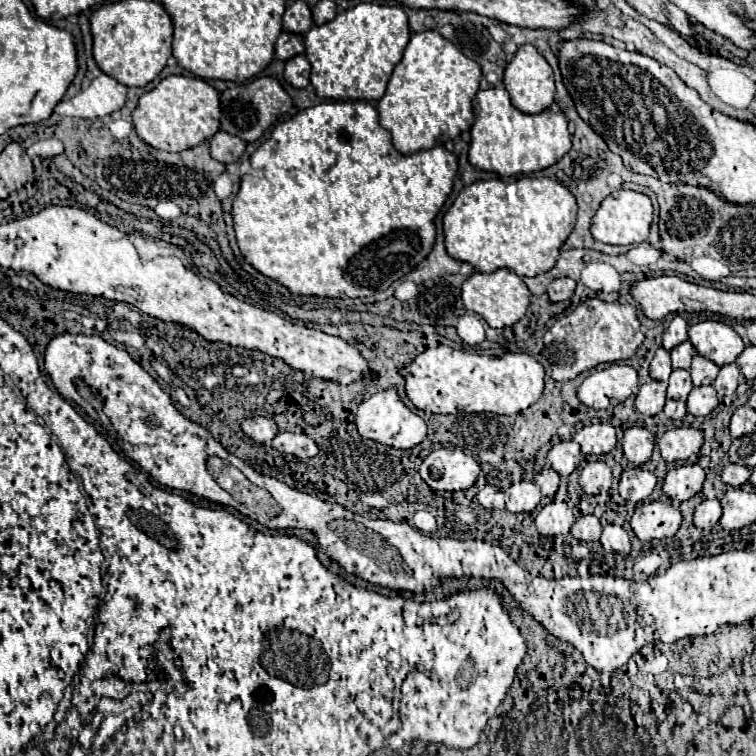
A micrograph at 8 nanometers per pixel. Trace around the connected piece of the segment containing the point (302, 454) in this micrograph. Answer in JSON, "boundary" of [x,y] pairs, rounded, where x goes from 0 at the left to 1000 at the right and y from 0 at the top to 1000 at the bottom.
{"boundary":[[[368,571],[360,582],[360,593],[399,608],[421,601],[421,590],[415,587],[415,582],[410,582],[405,574],[386,574],[386,571]]]}

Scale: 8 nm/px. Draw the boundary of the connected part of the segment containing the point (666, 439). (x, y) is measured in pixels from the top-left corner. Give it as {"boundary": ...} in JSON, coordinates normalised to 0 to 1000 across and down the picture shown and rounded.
{"boundary":[[[902,563],[902,566],[884,569],[870,582],[870,595],[881,611],[897,611],[897,608],[910,608],[913,603],[923,601],[929,585],[931,579],[926,569]]]}

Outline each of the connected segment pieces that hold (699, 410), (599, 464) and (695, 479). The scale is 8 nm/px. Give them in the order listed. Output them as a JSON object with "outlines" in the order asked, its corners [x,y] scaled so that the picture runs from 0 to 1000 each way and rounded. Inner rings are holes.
{"outlines":[[[[923,511],[910,524],[910,545],[915,550],[937,550],[950,537],[950,524],[942,511]]],[[[788,608],[788,611],[778,611],[770,622],[767,622],[767,646],[775,653],[794,653],[807,648],[810,640],[810,624],[802,616],[802,611]]],[[[910,614],[910,616],[894,616],[884,622],[878,640],[876,640],[876,653],[889,661],[889,667],[899,667],[905,661],[913,661],[921,651],[926,651],[931,640],[931,622],[923,614]]]]}

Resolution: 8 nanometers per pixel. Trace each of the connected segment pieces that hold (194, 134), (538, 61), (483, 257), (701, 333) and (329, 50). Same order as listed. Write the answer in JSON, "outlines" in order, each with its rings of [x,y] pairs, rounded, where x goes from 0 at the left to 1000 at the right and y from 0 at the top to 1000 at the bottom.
{"outlines":[[[[222,101],[217,103],[206,116],[188,124],[183,132],[183,140],[175,146],[175,164],[180,169],[180,177],[198,190],[201,196],[220,198],[220,201],[241,201],[249,196],[262,193],[265,188],[280,183],[291,172],[291,130],[288,122],[270,106],[257,101]]],[[[701,58],[688,61],[675,85],[667,93],[667,114],[677,130],[677,138],[693,151],[714,151],[733,135],[733,98],[720,74]]],[[[688,233],[680,241],[664,241],[661,235],[635,238],[614,246],[598,272],[590,278],[585,288],[587,325],[593,339],[624,349],[632,360],[653,360],[659,354],[672,354],[685,365],[712,365],[733,354],[741,328],[759,302],[762,280],[762,262],[733,235]]],[[[944,423],[913,431],[910,450],[926,471],[942,476],[947,484],[968,481],[984,463],[981,447],[966,431]]],[[[479,3],[434,32],[413,34],[402,48],[402,74],[413,87],[410,108],[418,124],[439,132],[500,135],[540,53],[542,37],[534,13],[500,3]]]]}

